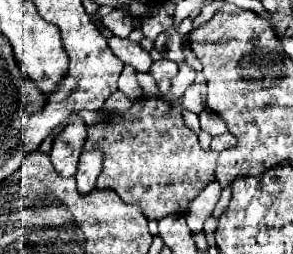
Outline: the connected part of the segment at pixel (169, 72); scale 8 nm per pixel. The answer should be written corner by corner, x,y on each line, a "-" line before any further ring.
169,59
153,61
149,73
153,75
155,81
159,81
159,79
173,79
173,77
177,75
177,63
173,63
173,61
169,61

